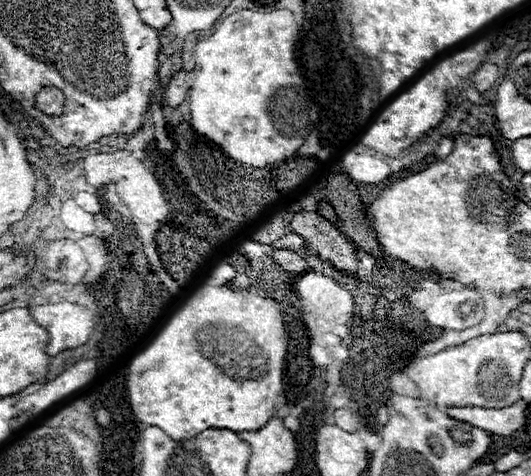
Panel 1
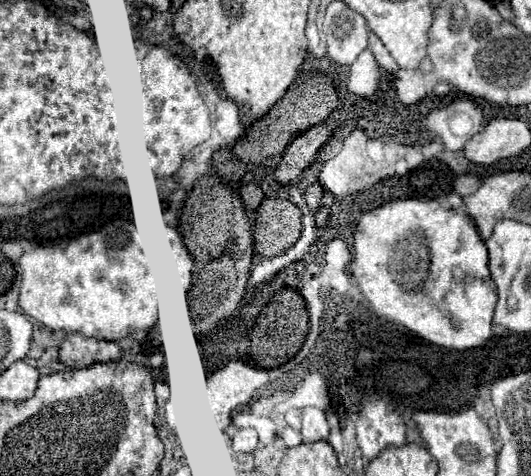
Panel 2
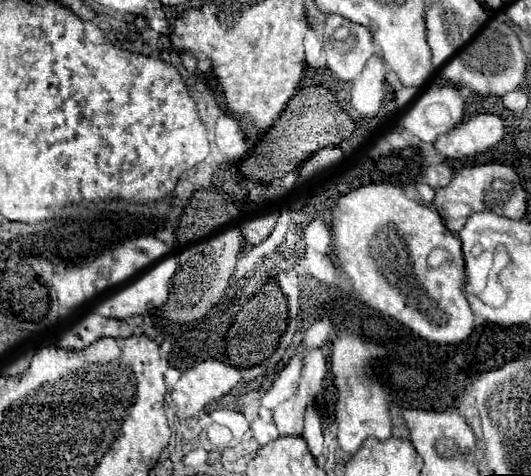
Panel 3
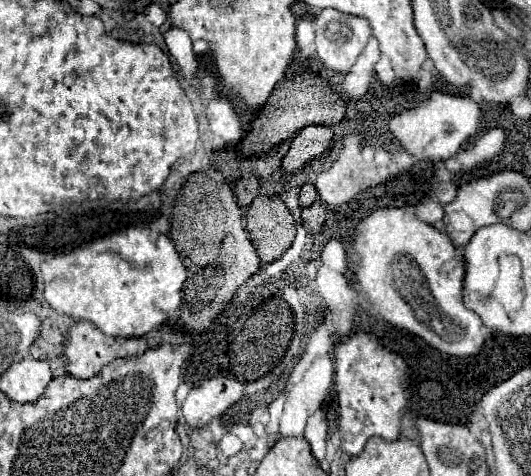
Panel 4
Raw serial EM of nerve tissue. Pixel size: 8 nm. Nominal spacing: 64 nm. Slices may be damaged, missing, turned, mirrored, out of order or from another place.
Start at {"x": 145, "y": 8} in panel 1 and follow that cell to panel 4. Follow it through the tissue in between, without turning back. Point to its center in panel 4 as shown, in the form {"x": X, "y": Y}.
{"x": 27, "y": 380}

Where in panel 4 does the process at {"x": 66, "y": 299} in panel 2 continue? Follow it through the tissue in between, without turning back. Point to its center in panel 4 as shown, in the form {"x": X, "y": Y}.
{"x": 129, "y": 284}

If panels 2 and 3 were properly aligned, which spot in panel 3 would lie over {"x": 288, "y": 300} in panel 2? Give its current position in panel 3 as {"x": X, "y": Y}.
{"x": 271, "y": 290}

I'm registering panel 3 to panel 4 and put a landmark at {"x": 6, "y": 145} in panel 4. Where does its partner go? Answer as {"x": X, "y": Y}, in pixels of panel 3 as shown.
{"x": 11, "y": 152}

